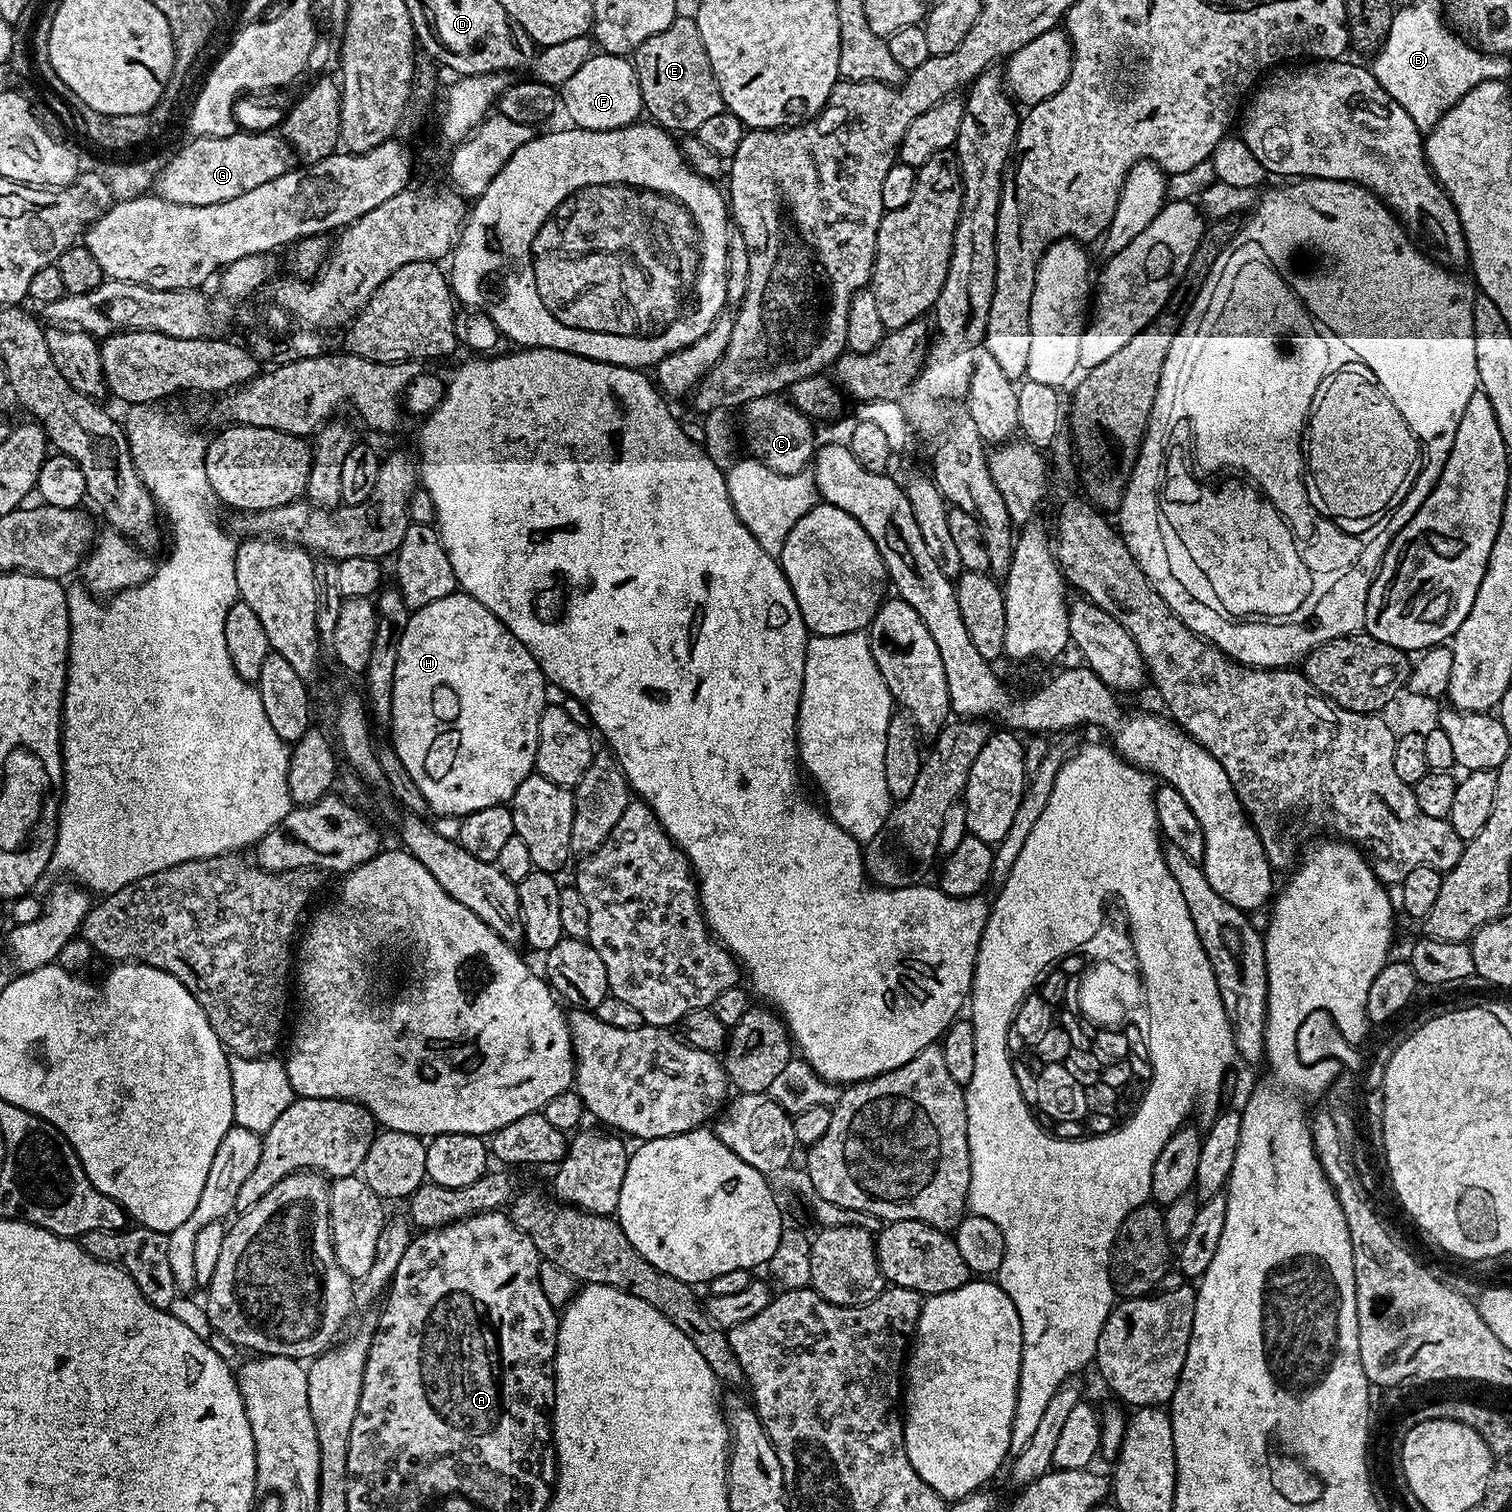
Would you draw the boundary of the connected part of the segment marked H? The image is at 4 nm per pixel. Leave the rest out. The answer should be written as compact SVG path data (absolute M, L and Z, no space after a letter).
M463 590L451 592L446 598L438 598L438 602L430 602L426 606L415 609L409 615L406 622L406 634L402 634L402 643L398 646L398 666L394 666L394 694L392 695L392 722L390 731L390 743L395 748L402 766L414 778L414 786L422 790L422 796L426 798L429 809L440 816L456 816L463 818L474 810L486 810L486 806L498 806L508 804L512 799L514 790L522 786L526 777L533 775L538 754L538 722L542 718L544 709L549 703L549 689L546 687L544 671L538 666L538 662L526 650L514 634L500 619L497 618L482 602L478 602L473 596Z

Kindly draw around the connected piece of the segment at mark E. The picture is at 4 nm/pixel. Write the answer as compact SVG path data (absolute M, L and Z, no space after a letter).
M678 14L662 34L646 38L646 42L635 50L634 65L643 111L669 132L696 134L702 122L725 111L706 46L702 46L702 34L698 34L698 26L691 15Z

